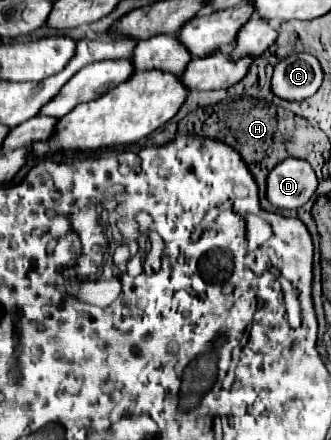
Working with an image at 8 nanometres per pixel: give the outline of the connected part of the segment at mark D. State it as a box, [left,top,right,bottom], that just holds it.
[267,158,315,208]

